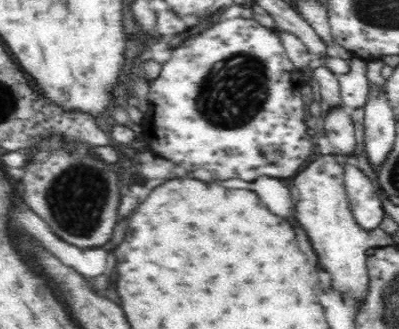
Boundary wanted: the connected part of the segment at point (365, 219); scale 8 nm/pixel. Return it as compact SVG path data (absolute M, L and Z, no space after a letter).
M344 163L344 186L352 215L363 230L375 230L383 219L383 204L373 182L354 163Z

